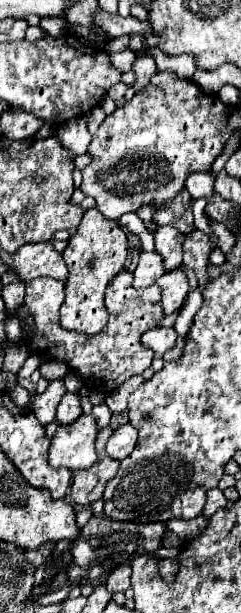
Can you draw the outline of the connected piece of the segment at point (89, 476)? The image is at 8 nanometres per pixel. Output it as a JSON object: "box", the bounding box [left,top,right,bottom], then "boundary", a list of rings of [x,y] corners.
{"box":[71,428,119,506],"boundary":[[[111,428],[99,430],[97,440],[95,440],[95,450],[97,450],[97,462],[87,468],[87,470],[77,470],[73,472],[73,482],[71,482],[71,498],[81,504],[89,506],[95,500],[103,496],[107,480],[111,480],[117,474],[119,462],[109,458],[105,452],[105,444],[111,436]]]}

